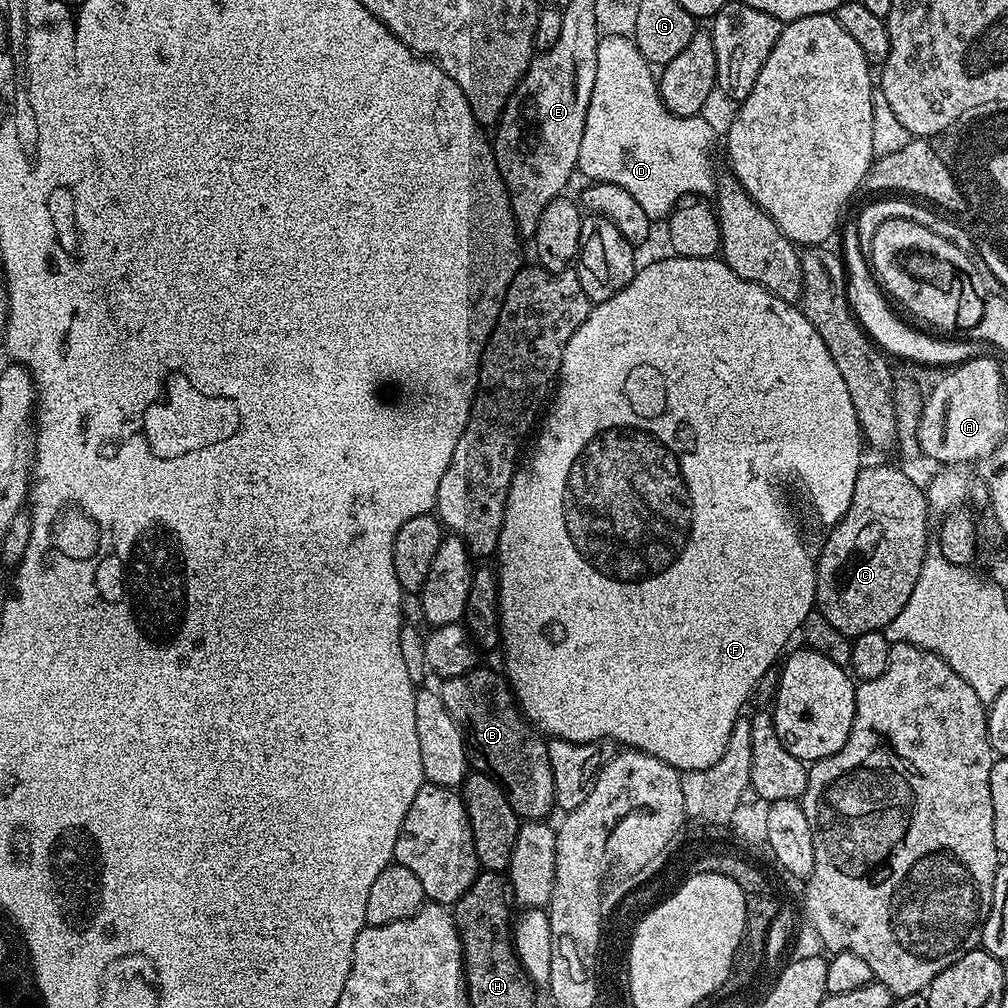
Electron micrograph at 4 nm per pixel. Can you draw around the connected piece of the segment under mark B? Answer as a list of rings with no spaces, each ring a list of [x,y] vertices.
[[[477,666],[466,674],[447,677],[438,691],[446,710],[450,710],[450,718],[464,731],[469,765],[502,786],[506,802],[514,806],[521,821],[543,821],[556,803],[548,745],[545,737],[524,719],[507,679],[497,672]]]

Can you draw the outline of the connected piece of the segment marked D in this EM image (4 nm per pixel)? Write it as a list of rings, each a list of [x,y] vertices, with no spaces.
[[[631,35],[603,36],[598,42],[598,70],[594,74],[594,94],[590,94],[590,106],[586,110],[586,126],[582,130],[582,146],[578,150],[577,169],[589,181],[598,184],[610,182],[614,186],[622,186],[622,190],[628,191],[640,203],[642,210],[646,210],[646,214],[651,220],[654,222],[663,221],[684,196],[695,194],[708,198],[715,193],[716,180],[714,179],[714,175],[712,176],[712,160],[708,157],[712,152],[712,124],[710,121],[704,119],[703,115],[675,116],[674,114],[670,114],[670,110],[666,110],[666,106],[660,97],[660,89],[657,77],[654,75],[653,65],[649,64],[645,56],[640,53],[635,39]]]

